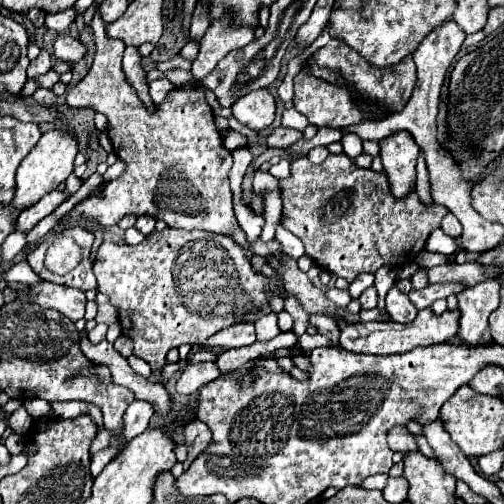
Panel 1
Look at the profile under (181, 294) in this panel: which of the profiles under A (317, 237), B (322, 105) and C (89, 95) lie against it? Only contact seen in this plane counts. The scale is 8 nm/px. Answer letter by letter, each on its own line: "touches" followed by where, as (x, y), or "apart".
A: apart
B: apart
C: touches (196, 229)

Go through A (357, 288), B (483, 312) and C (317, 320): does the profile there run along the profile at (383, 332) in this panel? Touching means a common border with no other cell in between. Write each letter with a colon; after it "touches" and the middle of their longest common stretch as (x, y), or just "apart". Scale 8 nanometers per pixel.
A: apart
B: touches (458, 321)
C: touches (339, 334)

